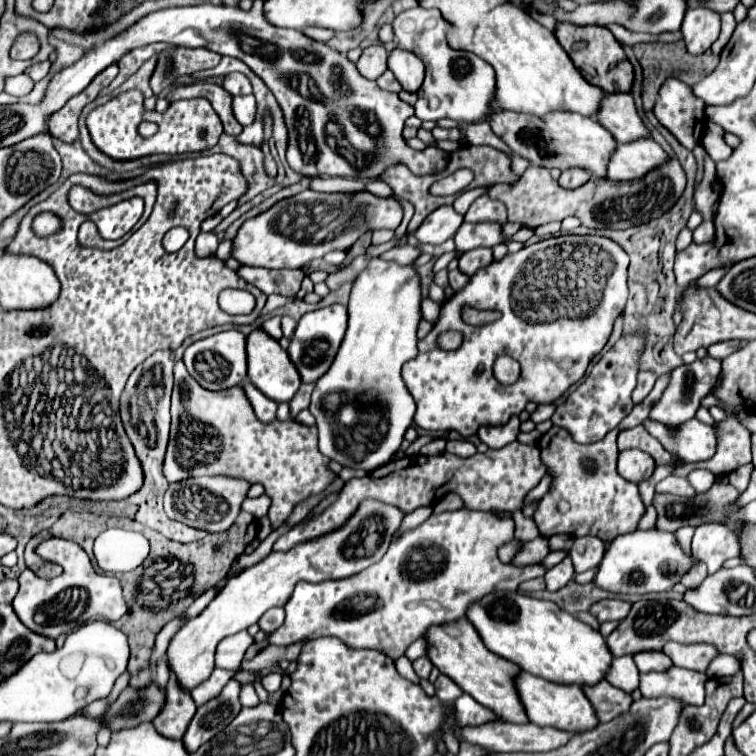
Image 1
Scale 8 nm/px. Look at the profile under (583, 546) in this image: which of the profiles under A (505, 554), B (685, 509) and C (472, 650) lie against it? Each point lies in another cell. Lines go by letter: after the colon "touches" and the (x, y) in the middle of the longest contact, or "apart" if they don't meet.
A: apart
B: apart
C: apart

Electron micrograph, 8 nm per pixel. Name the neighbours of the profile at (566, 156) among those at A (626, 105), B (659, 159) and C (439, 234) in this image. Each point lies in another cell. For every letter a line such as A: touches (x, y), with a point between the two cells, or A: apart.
A: touches (607, 129)
B: touches (609, 160)
C: apart

